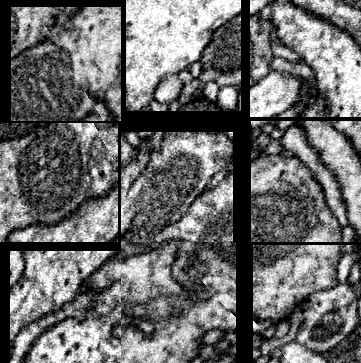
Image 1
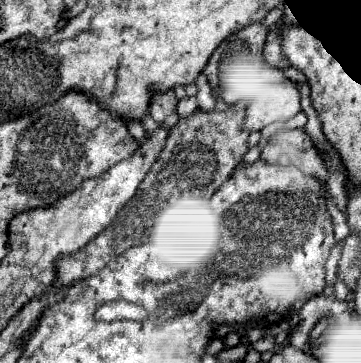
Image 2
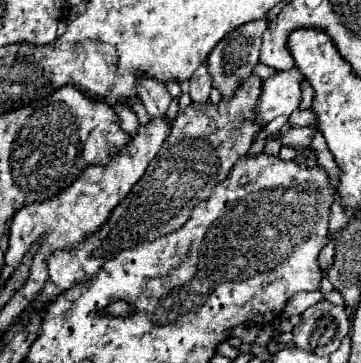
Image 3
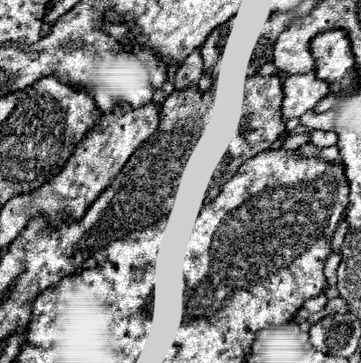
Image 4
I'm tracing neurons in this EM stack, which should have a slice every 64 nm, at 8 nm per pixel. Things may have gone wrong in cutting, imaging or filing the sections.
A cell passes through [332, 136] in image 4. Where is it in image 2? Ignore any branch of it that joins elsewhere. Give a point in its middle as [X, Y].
[297, 143]

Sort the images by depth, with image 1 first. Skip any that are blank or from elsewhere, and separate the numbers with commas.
1, 2, 3, 4

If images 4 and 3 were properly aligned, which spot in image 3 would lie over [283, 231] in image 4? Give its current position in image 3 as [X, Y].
[275, 229]

